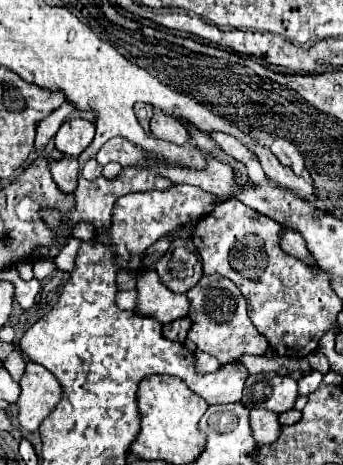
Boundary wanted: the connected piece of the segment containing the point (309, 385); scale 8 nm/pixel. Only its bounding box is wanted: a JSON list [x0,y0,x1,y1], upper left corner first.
[298,371,322,395]

